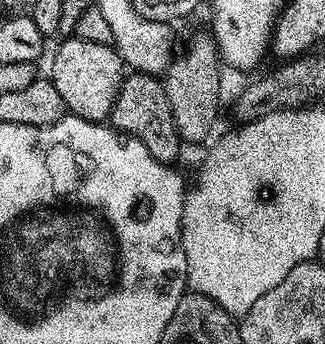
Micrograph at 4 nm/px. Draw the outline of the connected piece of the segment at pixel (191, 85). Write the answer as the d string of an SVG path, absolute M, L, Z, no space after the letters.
M209 31L198 32L186 44L182 53L171 59L164 73L164 83L168 94L168 106L172 106L172 118L176 122L176 130L183 141L202 140L214 128L218 120L218 99L222 96L222 68L224 61L218 54L218 43Z

